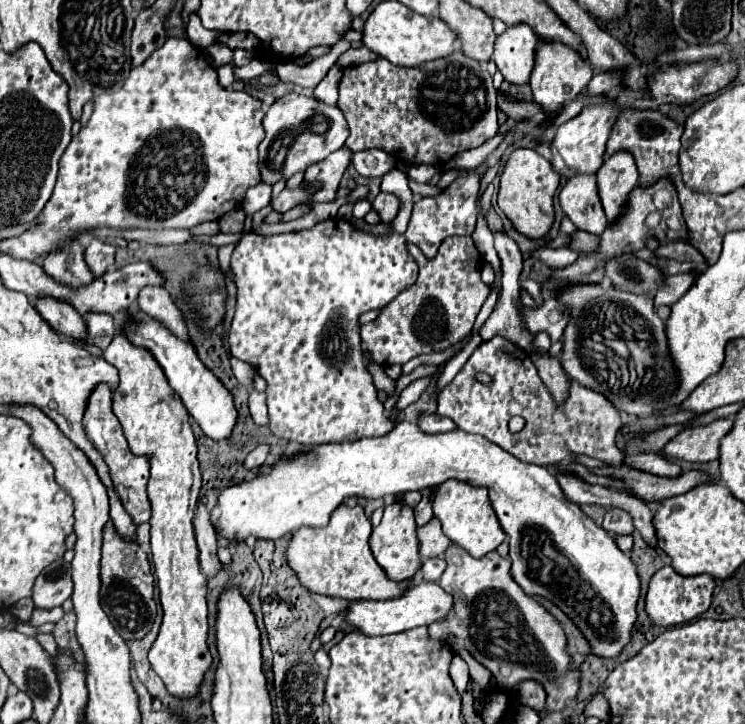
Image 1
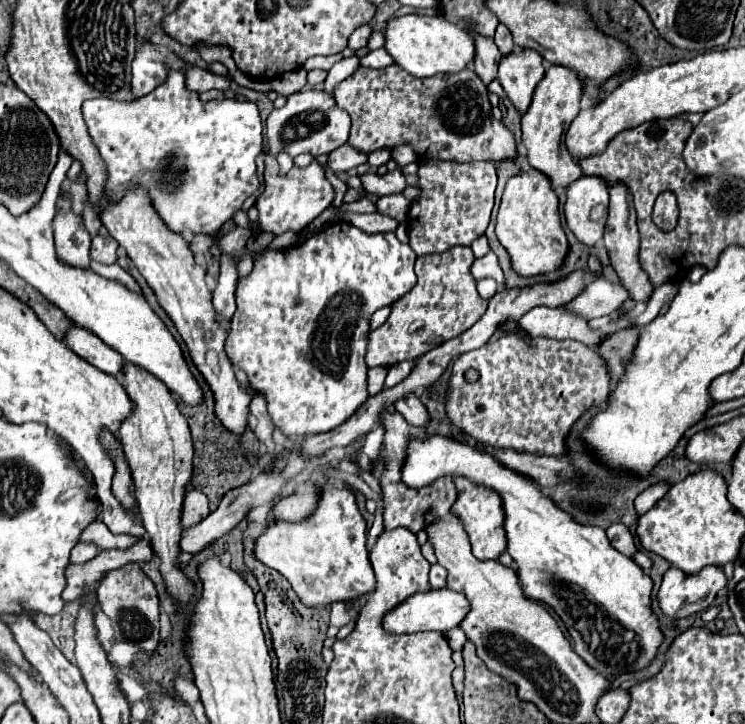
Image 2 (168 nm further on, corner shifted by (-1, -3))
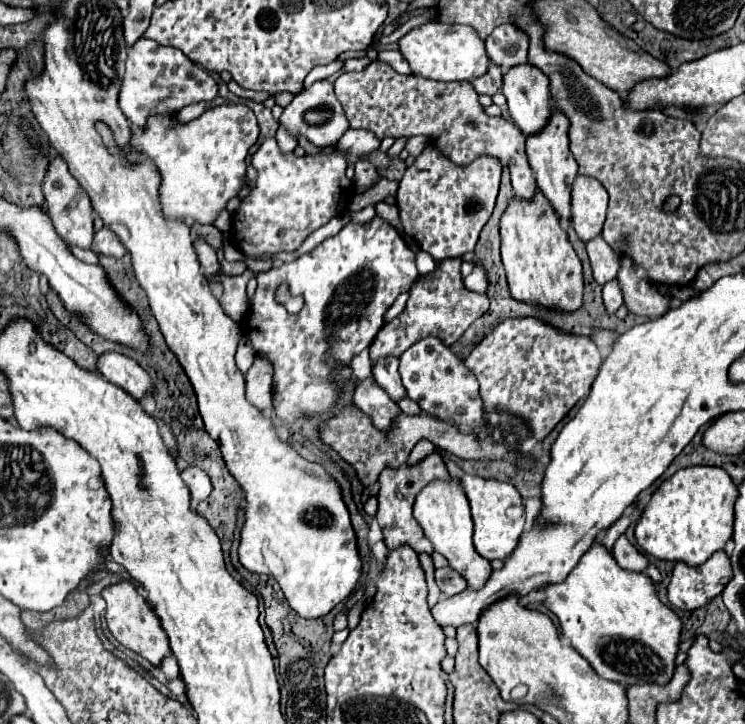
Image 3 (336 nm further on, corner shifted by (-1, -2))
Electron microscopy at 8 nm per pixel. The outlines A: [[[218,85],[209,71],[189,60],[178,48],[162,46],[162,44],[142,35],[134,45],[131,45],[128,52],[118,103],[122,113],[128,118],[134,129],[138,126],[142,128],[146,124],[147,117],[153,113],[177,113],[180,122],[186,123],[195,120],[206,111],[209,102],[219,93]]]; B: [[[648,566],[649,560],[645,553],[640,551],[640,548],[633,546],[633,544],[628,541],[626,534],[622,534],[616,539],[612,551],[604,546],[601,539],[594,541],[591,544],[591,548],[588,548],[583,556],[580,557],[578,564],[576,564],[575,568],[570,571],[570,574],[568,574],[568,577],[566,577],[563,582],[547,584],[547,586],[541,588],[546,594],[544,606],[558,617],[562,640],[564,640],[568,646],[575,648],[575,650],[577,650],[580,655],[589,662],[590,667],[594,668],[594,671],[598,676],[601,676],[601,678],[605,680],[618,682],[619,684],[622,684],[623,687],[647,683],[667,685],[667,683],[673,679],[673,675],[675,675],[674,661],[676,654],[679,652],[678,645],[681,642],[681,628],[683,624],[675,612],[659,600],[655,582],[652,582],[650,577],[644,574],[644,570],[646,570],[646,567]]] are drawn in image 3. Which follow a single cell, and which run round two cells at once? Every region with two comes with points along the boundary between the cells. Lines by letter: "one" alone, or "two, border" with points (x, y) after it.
A: two, border (208, 103), (204, 100), (192, 102), (176, 112)
B: two, border (611, 551), (613, 558), (621, 567), (643, 572)

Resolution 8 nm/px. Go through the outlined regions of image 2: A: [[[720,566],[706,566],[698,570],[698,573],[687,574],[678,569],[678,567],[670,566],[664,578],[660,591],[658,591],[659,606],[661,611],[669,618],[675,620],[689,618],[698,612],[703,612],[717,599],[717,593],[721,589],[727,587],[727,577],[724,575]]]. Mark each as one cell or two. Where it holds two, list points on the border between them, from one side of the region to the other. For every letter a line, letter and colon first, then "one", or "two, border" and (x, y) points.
A: one

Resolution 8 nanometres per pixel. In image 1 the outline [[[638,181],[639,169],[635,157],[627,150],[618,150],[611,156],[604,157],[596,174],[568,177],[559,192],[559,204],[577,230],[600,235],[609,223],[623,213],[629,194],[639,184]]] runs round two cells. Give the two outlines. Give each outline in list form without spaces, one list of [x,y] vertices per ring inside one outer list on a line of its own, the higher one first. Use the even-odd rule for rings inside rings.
[[[618,150],[604,157],[594,176],[606,218],[609,223],[614,222],[623,213],[630,192],[639,184],[635,157],[627,150]]]
[[[572,175],[559,192],[559,204],[577,230],[600,235],[609,224],[594,175]]]

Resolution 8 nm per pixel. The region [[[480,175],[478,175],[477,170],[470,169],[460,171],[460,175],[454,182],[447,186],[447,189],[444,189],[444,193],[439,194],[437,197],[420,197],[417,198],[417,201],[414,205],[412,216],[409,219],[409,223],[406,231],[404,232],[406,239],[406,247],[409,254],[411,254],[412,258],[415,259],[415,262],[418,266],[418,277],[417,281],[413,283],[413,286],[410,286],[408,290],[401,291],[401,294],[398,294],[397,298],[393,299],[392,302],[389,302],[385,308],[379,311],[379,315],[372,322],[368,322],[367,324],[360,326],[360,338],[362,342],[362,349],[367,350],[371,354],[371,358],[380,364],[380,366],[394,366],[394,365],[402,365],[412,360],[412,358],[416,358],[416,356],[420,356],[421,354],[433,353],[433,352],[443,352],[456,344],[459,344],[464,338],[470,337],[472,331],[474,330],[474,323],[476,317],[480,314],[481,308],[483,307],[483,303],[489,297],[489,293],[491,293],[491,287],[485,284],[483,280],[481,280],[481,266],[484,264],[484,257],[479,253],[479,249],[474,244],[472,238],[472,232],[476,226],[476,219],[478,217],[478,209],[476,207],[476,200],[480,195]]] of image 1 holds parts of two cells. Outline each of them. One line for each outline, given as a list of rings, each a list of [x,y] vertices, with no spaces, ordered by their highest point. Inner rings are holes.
[[[462,170],[454,182],[444,189],[444,193],[437,197],[417,198],[404,232],[406,242],[415,244],[425,257],[433,258],[445,238],[472,235],[478,217],[476,200],[480,195],[480,179],[477,170]]]
[[[472,235],[445,238],[433,258],[425,257],[413,243],[406,242],[406,247],[418,266],[417,281],[379,311],[375,320],[360,326],[362,349],[370,352],[371,358],[383,367],[406,364],[421,354],[443,352],[470,337],[476,317],[491,293],[491,287],[481,280],[481,266],[485,261]]]

